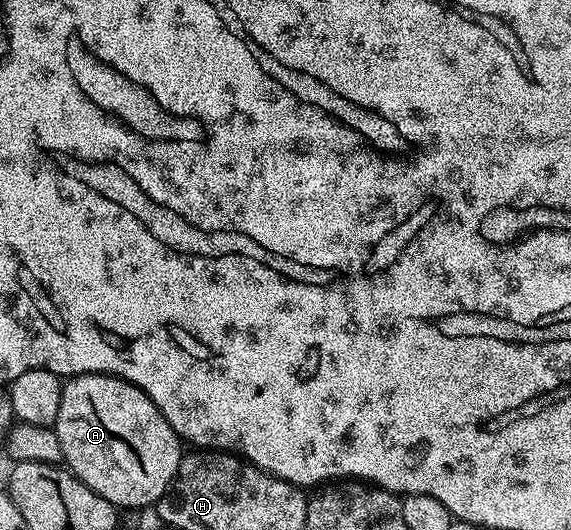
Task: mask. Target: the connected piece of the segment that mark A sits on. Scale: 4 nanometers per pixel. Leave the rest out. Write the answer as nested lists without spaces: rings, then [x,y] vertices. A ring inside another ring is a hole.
[[[75,375],[62,384],[60,409],[53,429],[59,437],[65,466],[88,489],[119,509],[150,507],[170,490],[184,454],[178,434],[156,409],[156,405],[136,385],[114,375]]]

